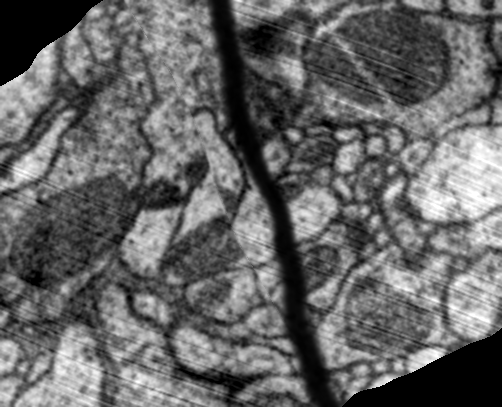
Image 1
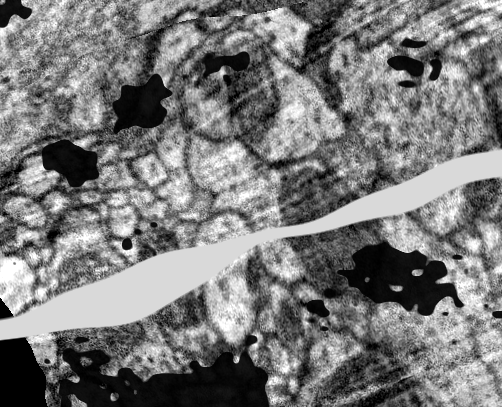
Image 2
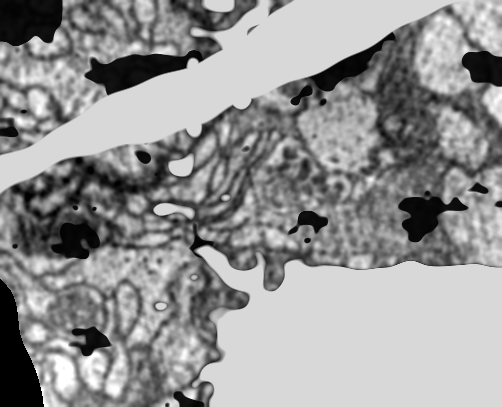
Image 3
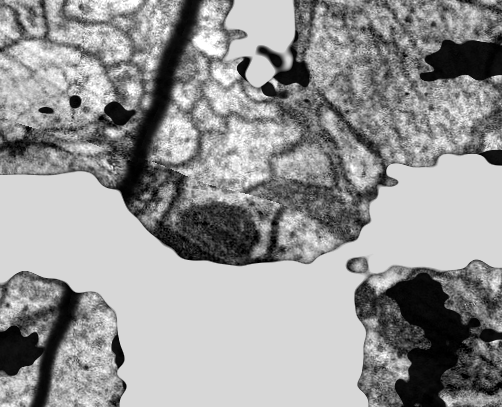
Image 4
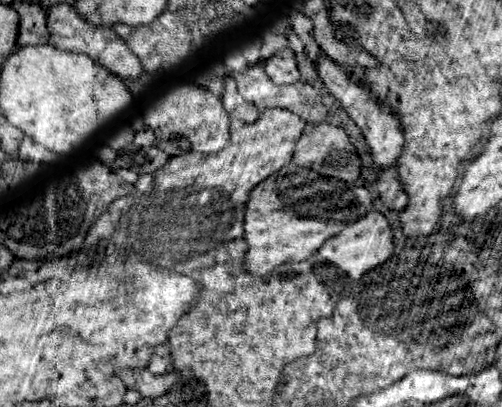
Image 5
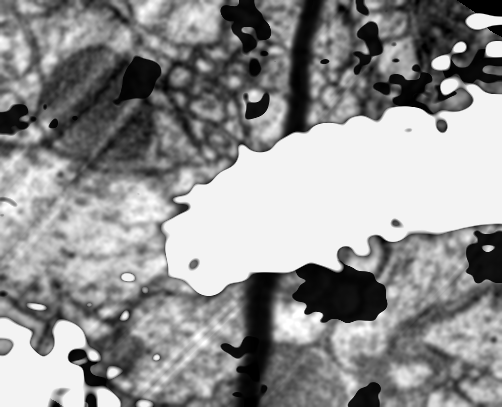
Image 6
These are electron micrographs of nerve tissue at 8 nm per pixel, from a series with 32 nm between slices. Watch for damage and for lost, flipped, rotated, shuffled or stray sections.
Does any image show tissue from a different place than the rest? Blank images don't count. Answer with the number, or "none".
3

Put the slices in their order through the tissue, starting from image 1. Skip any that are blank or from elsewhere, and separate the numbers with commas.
1, 5, 2, 6, 4

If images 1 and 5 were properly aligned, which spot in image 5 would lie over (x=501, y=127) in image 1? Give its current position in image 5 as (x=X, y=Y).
(x=17, y=121)

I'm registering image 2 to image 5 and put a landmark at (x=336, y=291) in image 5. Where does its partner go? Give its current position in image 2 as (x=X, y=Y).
(x=329, y=39)

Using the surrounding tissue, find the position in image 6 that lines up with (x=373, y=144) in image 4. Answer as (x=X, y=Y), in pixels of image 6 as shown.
(x=383, y=248)

